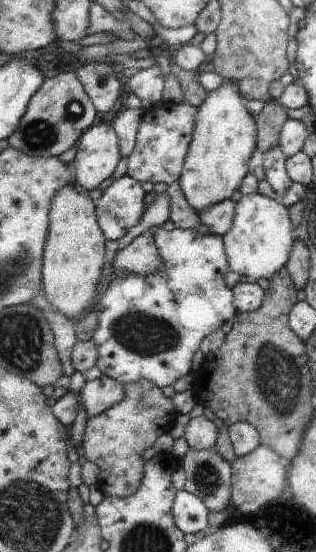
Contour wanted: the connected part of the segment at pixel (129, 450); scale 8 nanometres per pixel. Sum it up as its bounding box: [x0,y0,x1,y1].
[83,380,180,498]

